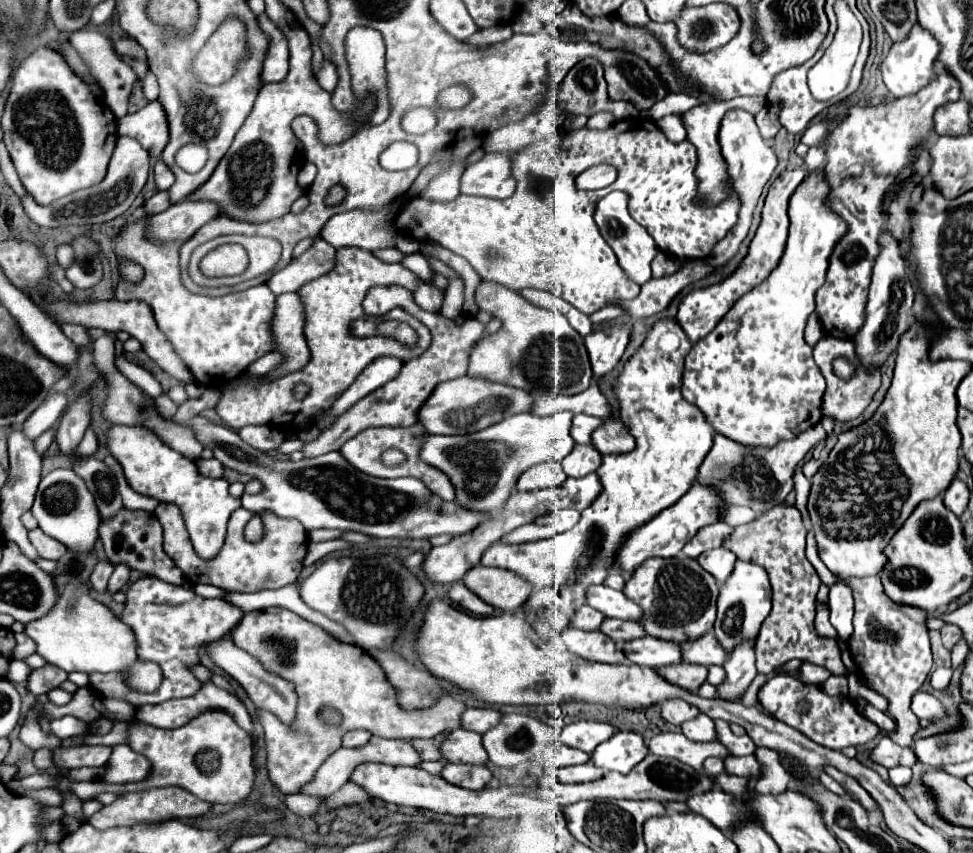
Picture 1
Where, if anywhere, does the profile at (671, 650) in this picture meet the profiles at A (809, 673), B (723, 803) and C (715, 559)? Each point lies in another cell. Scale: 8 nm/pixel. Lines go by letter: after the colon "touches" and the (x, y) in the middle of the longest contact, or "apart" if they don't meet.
A: apart
B: apart
C: apart

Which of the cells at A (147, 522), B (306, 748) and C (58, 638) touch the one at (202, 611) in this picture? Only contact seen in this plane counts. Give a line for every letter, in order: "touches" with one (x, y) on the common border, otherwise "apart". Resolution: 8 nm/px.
A: touches (164, 580)
B: touches (239, 622)
C: touches (140, 660)

